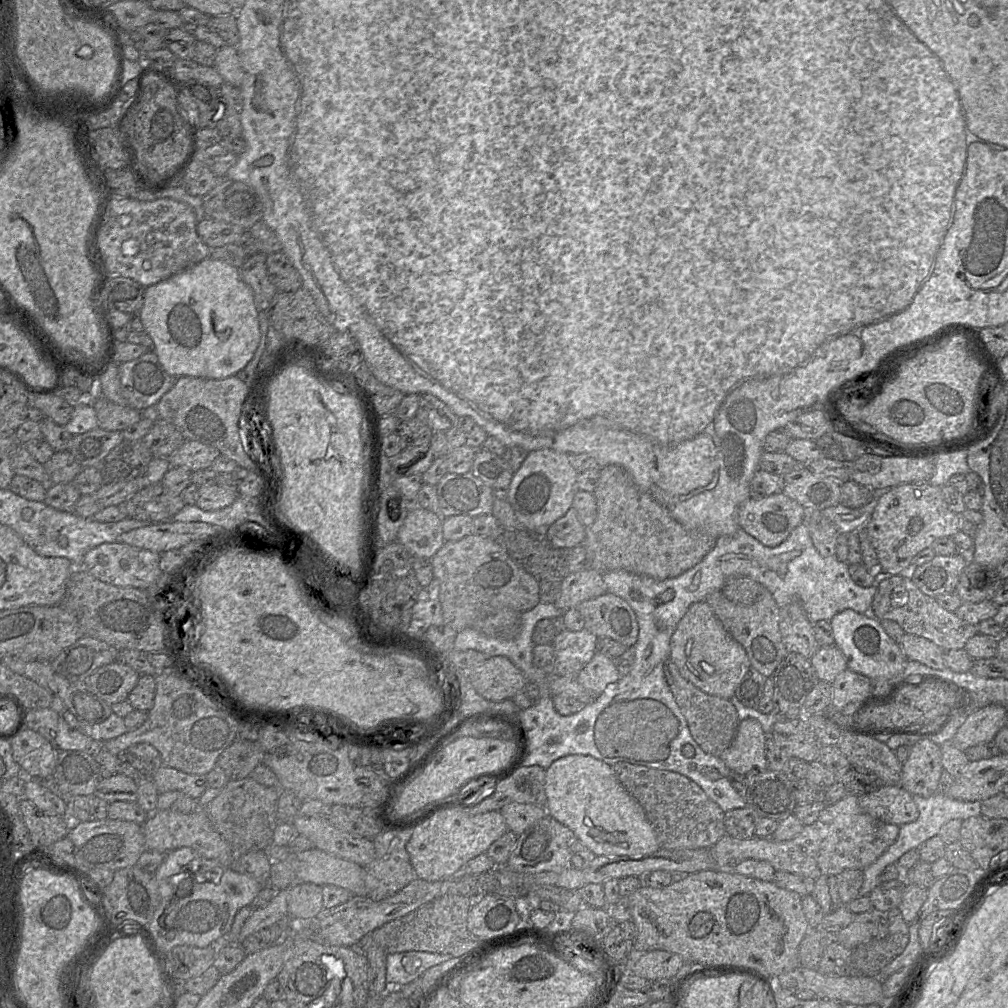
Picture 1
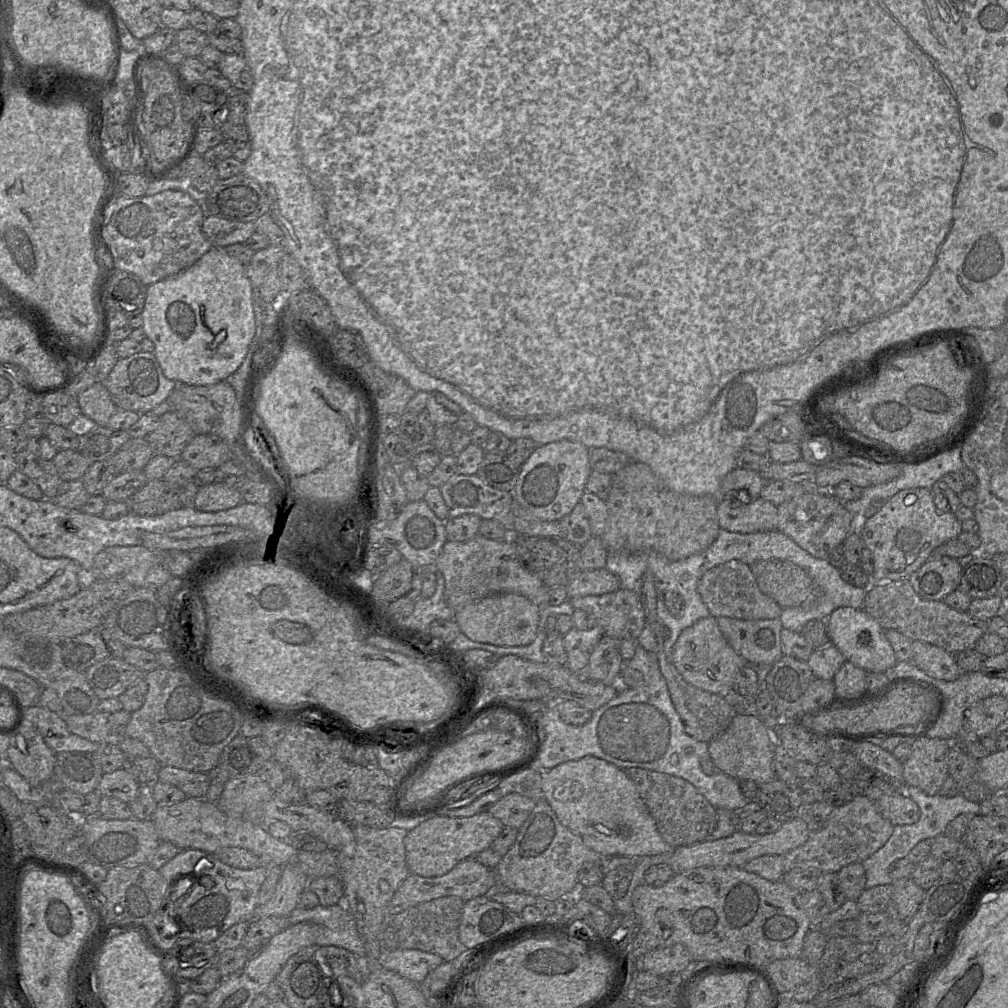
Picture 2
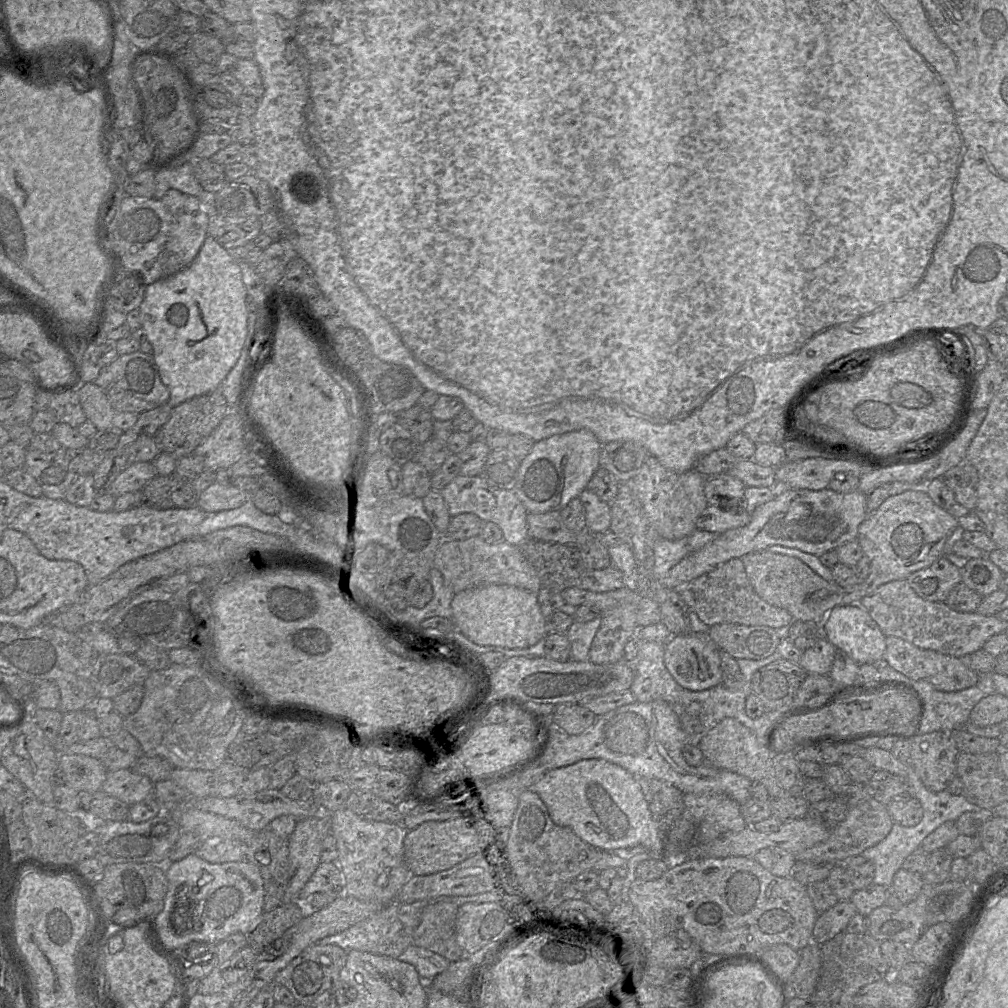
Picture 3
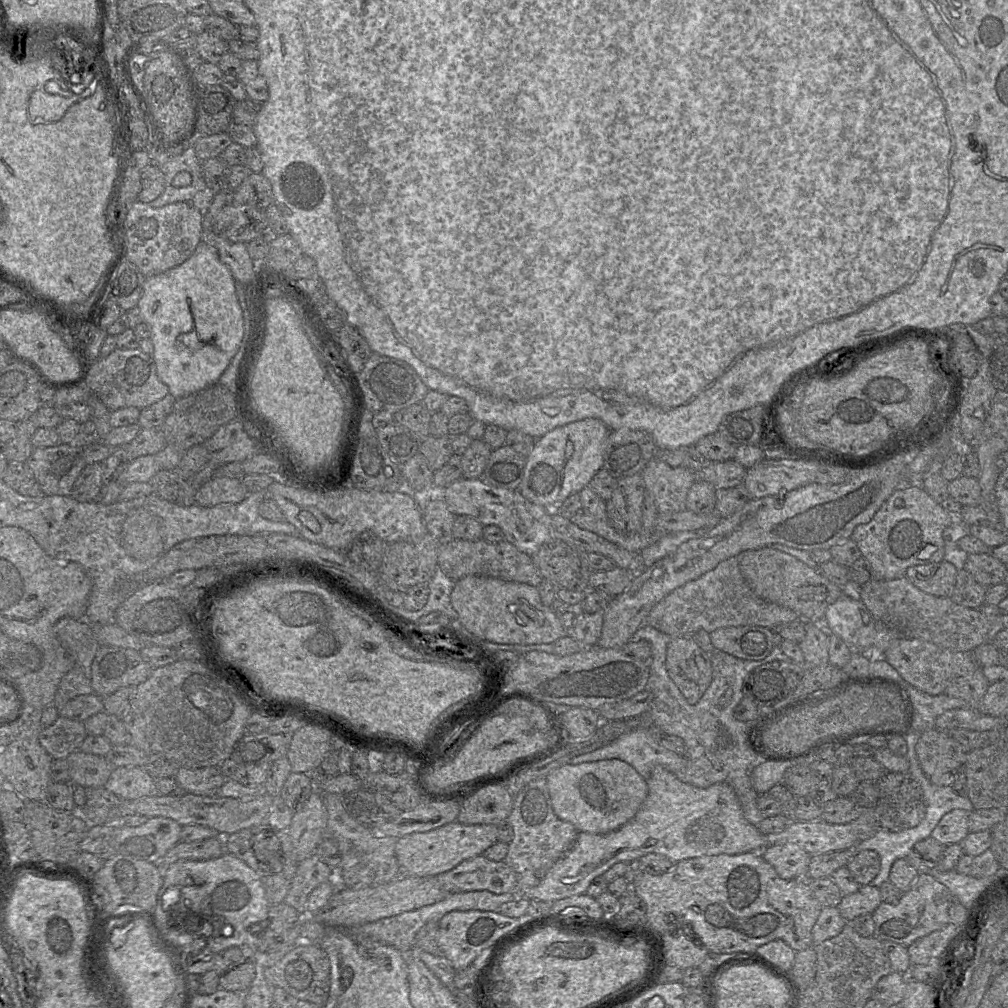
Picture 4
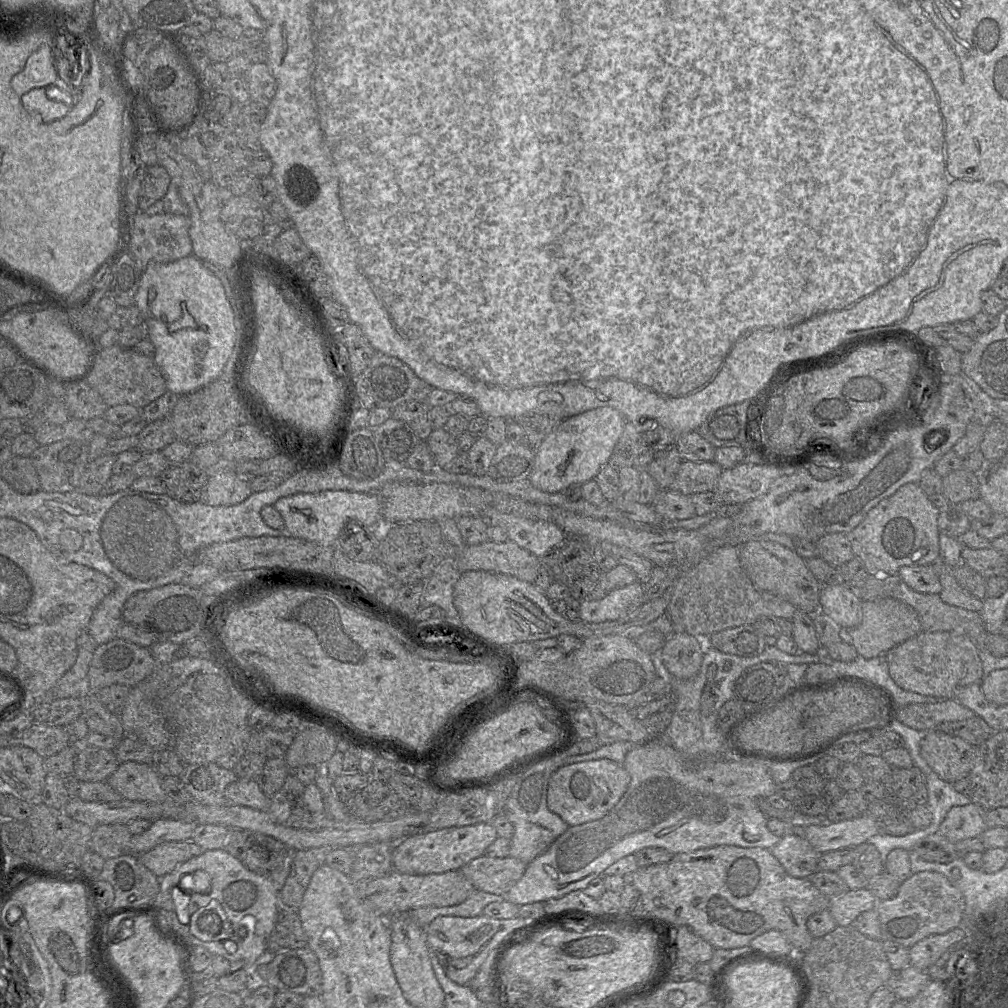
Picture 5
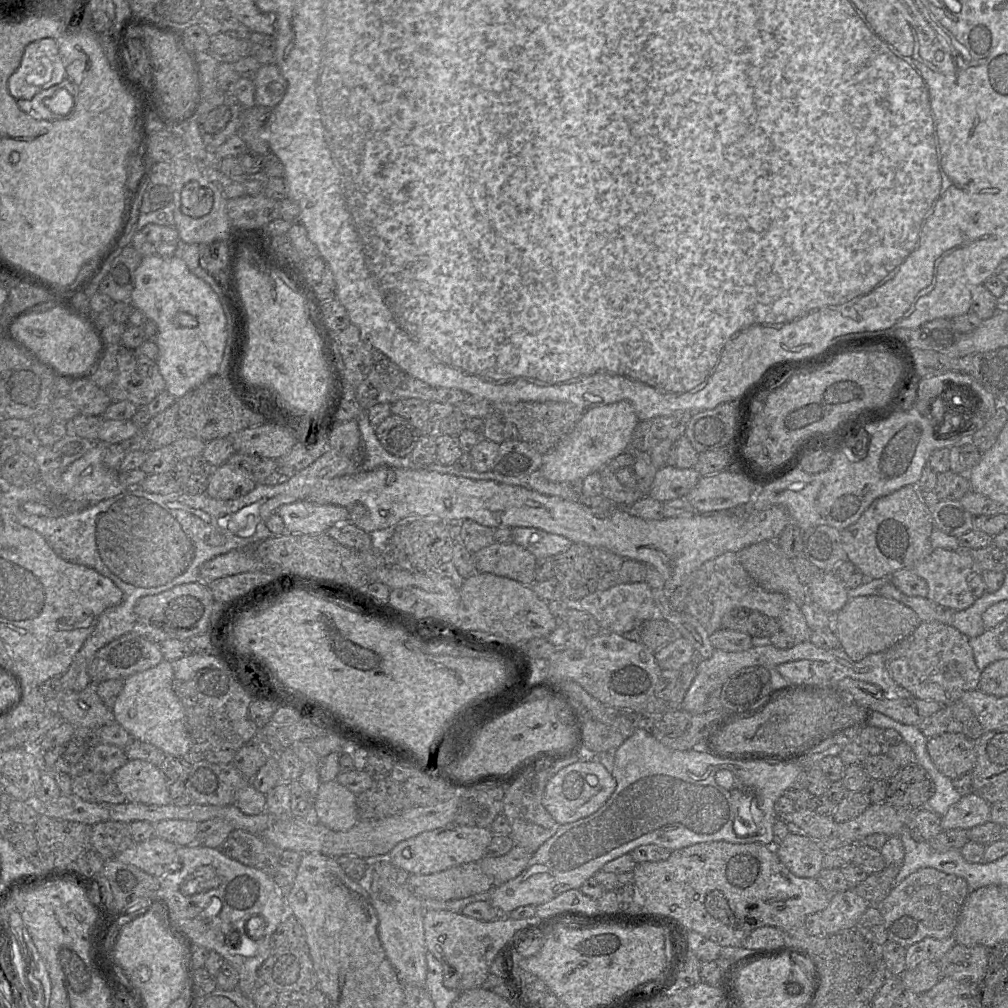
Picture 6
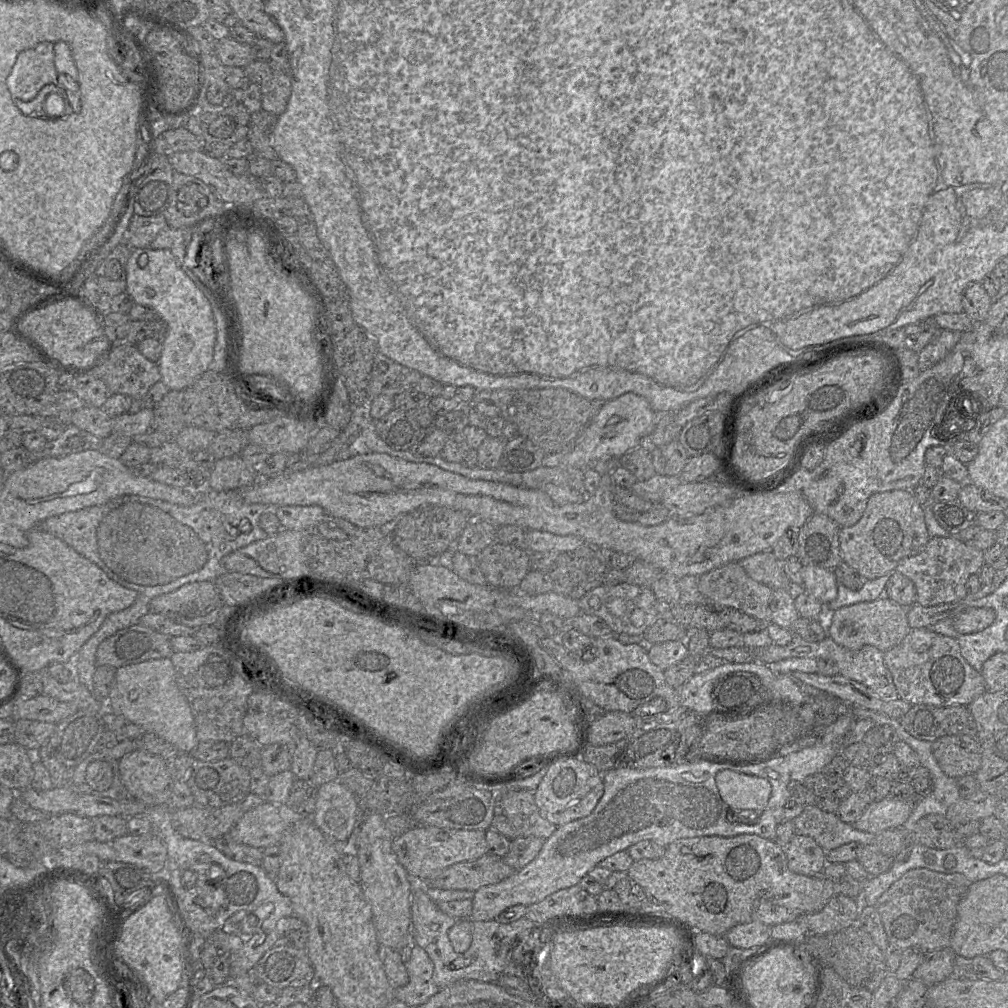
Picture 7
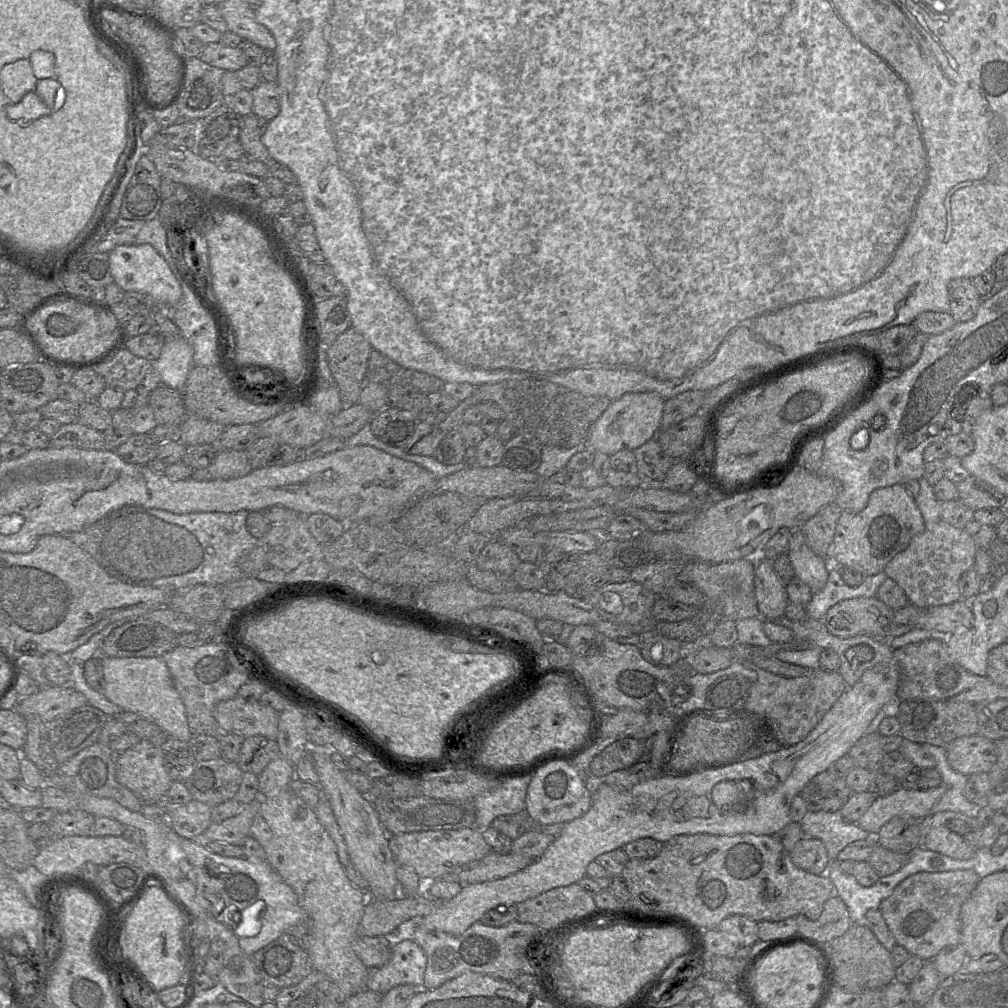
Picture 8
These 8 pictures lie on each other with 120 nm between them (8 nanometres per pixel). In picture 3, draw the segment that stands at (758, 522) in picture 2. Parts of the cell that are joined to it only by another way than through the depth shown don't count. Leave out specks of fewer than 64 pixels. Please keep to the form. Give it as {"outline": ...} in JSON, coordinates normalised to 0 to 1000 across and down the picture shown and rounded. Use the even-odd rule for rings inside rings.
{"outline":[[[701,501],[690,518],[691,526],[699,526],[714,531],[722,526],[739,522],[744,517],[745,509],[732,505],[717,505]]]}

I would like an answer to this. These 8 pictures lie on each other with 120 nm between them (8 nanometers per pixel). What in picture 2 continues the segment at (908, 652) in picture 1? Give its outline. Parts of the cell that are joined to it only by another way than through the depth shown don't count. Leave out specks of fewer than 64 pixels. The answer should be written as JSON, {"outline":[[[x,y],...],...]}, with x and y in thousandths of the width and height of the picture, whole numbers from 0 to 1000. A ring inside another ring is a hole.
{"outline":[[[905,635],[905,657],[915,666],[917,666],[921,671],[930,674],[930,675],[936,675],[936,676],[946,676],[948,675],[954,668],[959,668],[959,667],[954,667],[954,665],[952,664],[952,662],[949,660],[948,656],[947,656],[947,652],[945,649],[939,647],[938,645],[937,645],[934,642],[922,639],[918,636],[913,636],[913,635]]]}

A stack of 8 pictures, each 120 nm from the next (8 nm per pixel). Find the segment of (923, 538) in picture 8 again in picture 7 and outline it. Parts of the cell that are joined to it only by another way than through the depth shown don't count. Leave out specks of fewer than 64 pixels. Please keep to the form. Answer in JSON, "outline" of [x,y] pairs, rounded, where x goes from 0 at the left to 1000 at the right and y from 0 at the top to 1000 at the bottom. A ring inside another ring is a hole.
{"outline":[[[949,532],[924,533],[912,549],[896,554],[888,566],[907,578],[911,599],[927,601],[957,594],[960,591],[960,574],[963,570],[971,568],[977,560],[976,557],[977,547],[958,540]]]}

